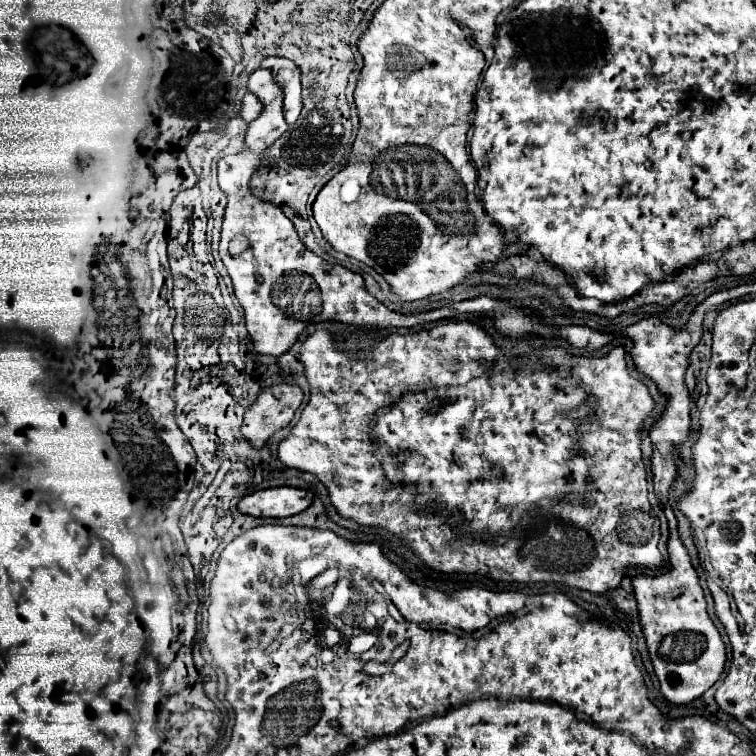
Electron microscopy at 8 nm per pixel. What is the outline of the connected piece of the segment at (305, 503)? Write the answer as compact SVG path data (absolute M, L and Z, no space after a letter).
M293 486L257 490L239 502L239 512L255 518L257 516L287 518L309 508L313 502L313 496L315 494L311 490L301 490Z

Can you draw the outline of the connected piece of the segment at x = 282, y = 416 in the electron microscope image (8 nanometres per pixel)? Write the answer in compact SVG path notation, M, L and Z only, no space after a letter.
M275 384L259 392L257 400L247 408L241 426L243 436L261 448L269 436L285 428L303 400L303 390L297 384Z

